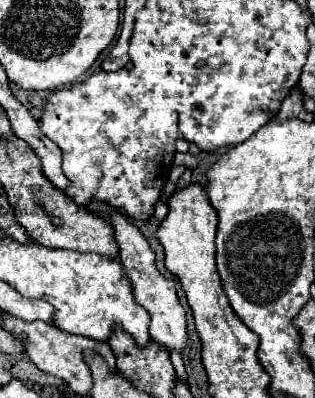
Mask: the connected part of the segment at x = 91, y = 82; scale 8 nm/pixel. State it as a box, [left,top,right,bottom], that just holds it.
[40,68,184,219]

